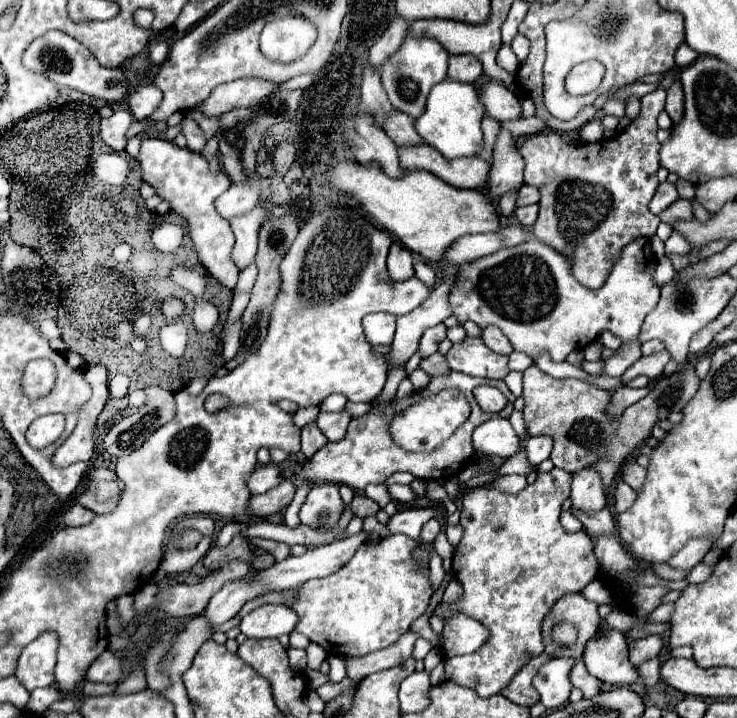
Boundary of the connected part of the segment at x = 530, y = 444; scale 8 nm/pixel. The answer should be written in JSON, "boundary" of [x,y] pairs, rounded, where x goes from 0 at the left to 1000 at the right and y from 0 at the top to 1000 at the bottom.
{"boundary":[[[716,609],[714,614],[714,631],[716,631],[716,642],[722,648],[733,648],[738,639],[744,639],[749,628],[749,611],[746,609]]]}

